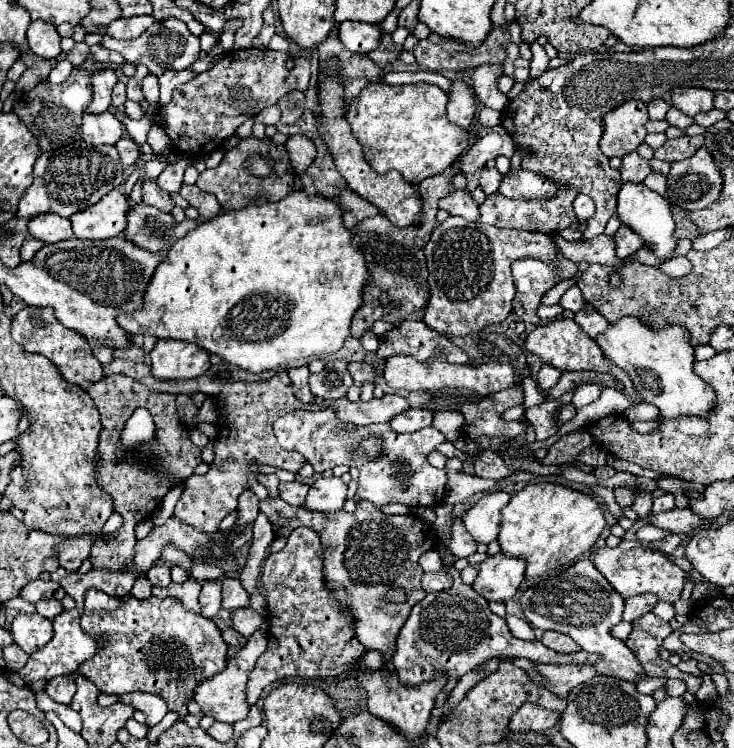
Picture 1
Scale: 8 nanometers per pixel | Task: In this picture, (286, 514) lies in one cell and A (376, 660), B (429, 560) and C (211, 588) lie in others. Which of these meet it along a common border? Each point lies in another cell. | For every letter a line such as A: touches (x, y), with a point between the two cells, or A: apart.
A: touches (382, 652)
B: touches (420, 557)
C: apart

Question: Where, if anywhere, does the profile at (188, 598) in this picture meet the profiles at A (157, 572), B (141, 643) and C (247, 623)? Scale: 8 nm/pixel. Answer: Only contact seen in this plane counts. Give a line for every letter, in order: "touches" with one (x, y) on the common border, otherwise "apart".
A: touches (161, 586)
B: touches (179, 602)
C: apart

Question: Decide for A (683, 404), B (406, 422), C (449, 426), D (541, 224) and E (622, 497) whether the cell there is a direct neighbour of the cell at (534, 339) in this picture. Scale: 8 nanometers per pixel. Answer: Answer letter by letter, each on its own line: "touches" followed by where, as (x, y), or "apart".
A: touches (602, 353)
B: apart
C: apart
D: apart
E: apart

